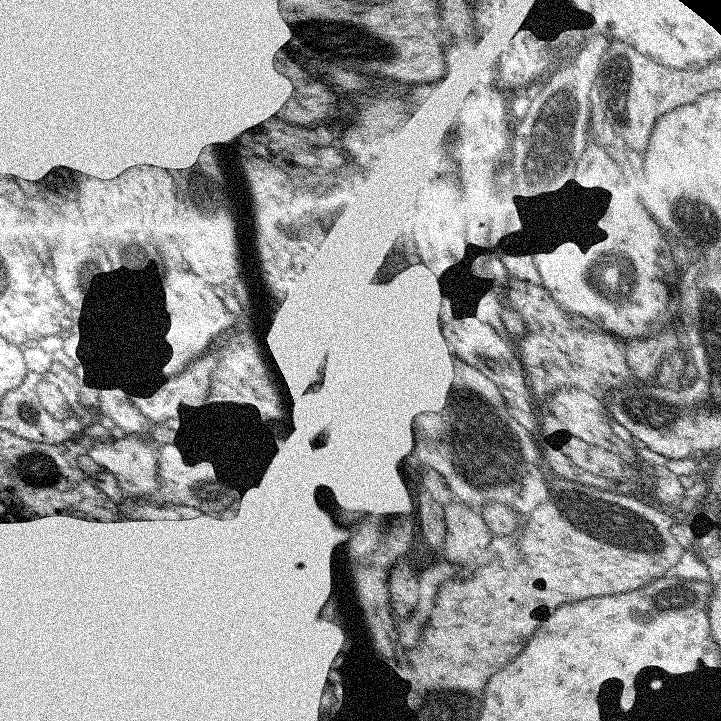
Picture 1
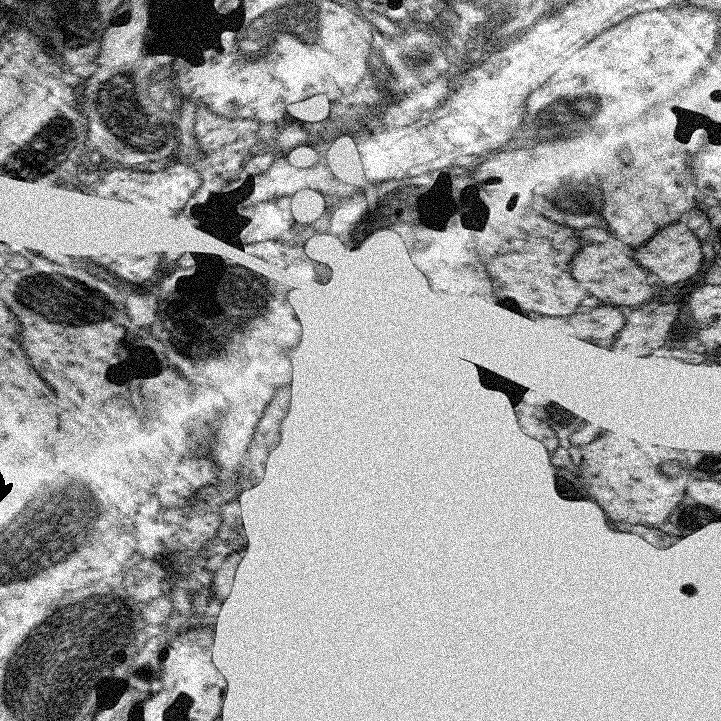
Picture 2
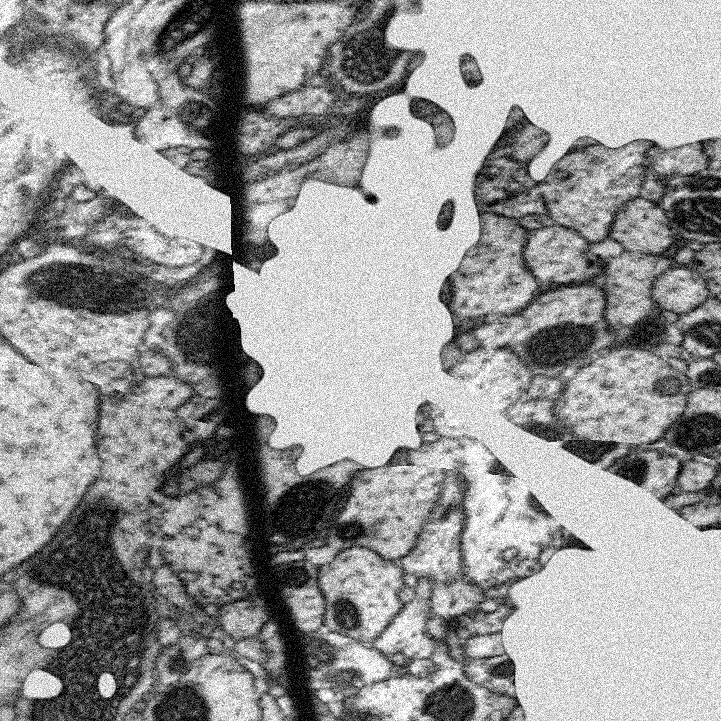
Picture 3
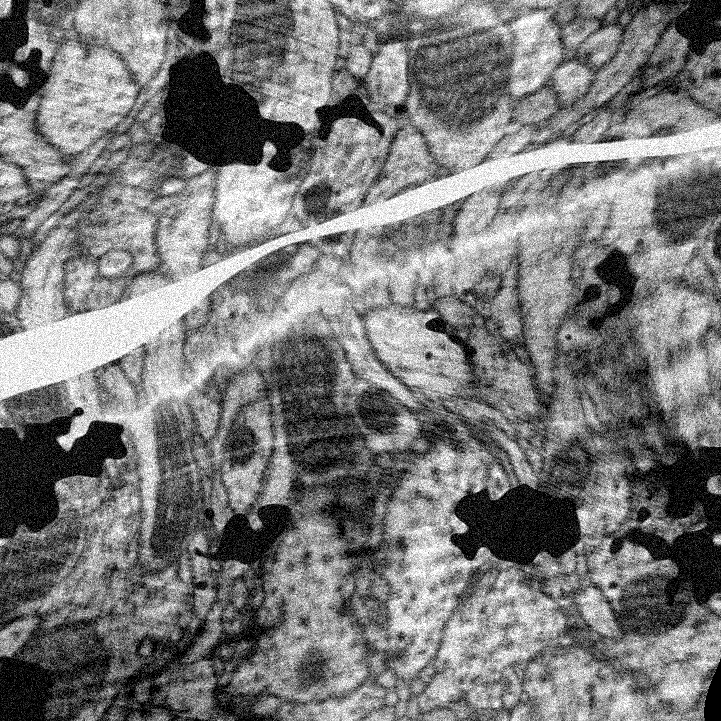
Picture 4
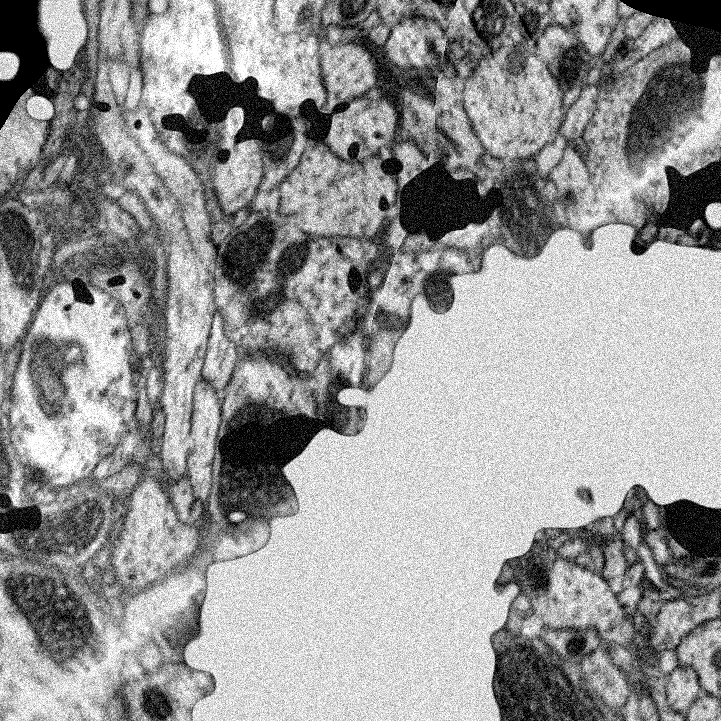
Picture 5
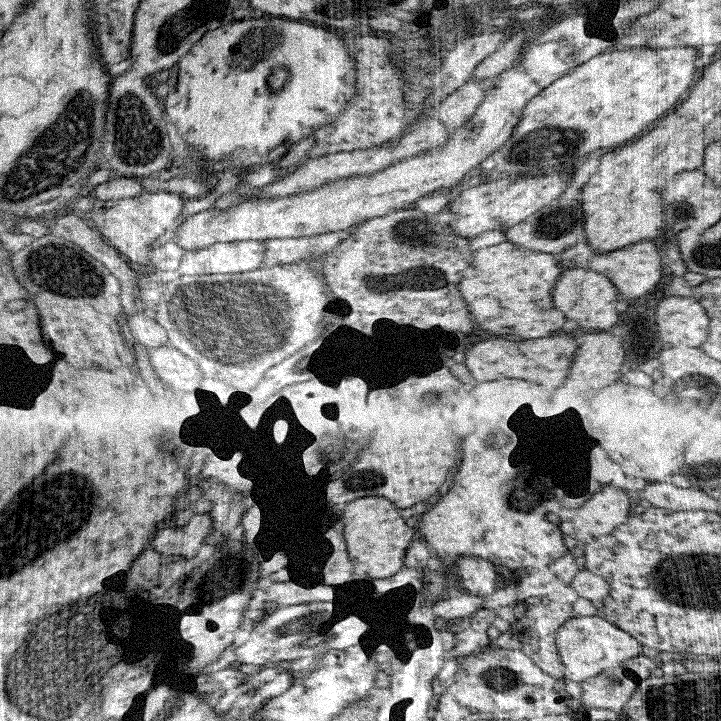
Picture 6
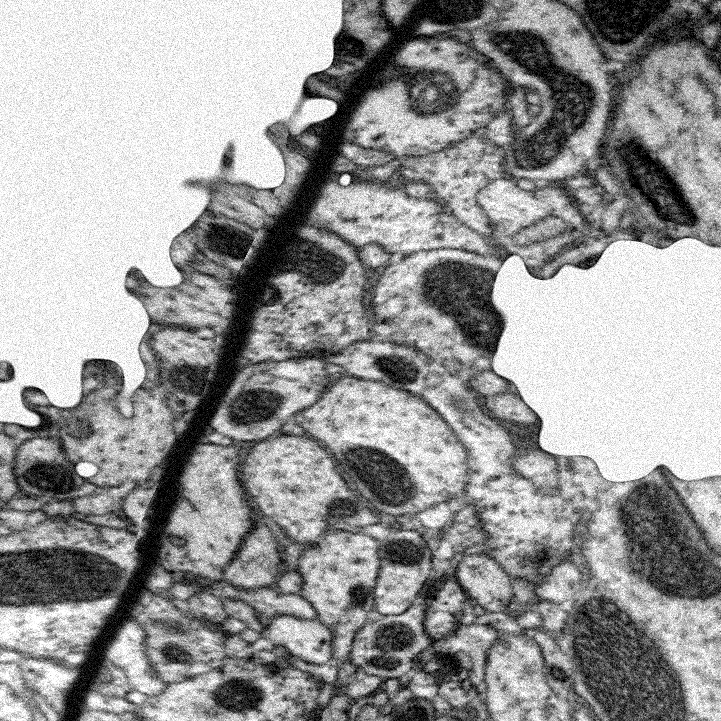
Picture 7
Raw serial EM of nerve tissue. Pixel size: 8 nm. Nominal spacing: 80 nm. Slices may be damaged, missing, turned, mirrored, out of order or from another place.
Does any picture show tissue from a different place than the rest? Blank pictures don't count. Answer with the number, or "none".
4

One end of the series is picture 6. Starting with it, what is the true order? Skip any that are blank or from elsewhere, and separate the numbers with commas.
6, 5, 2, 7, 1, 3

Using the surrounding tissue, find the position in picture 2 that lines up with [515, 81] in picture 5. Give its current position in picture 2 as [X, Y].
[654, 472]

